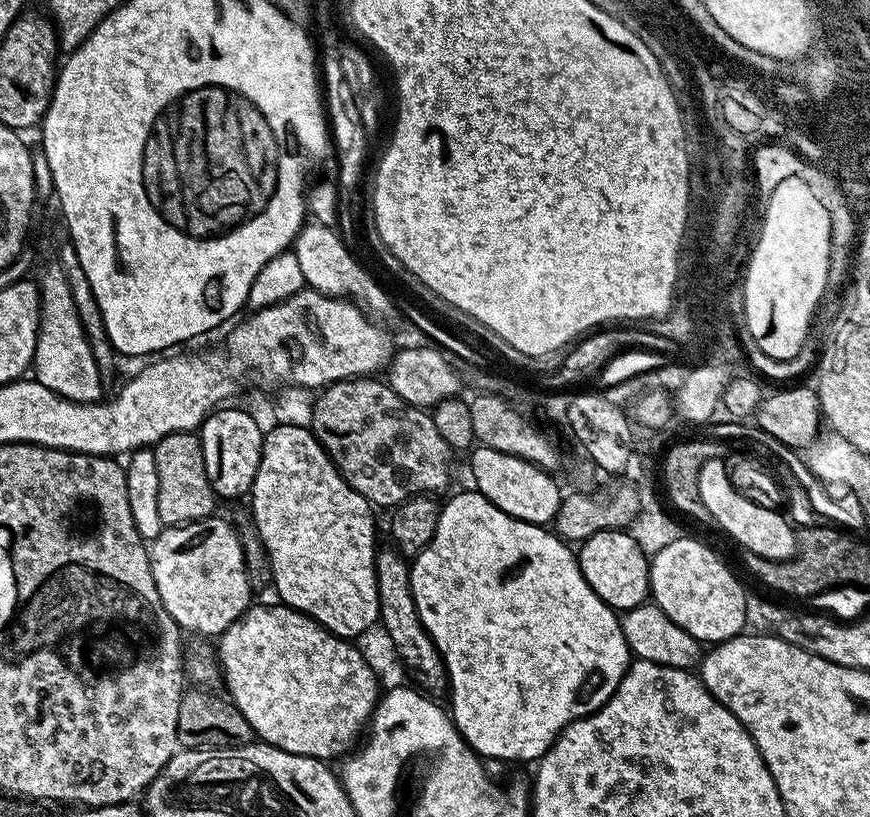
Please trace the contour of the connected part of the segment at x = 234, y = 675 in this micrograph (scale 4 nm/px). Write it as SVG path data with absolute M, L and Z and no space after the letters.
M283 602L275 603L260 604L258 606L256 604L255 606L249 607L224 633L219 635L220 668L224 671L224 684L228 687L229 692L227 692L227 695L230 697L232 703L235 704L236 709L244 715L246 722L250 722L253 733L263 743L272 744L275 748L281 748L290 754L313 756L315 760L325 762L331 761L331 756L342 755L341 757L343 757L357 747L366 725L372 719L372 712L376 708L376 701L382 695L382 687L380 688L379 682L376 681L376 672L368 665L367 658L352 645L355 643L349 642L345 637L336 636L333 632L329 632L318 621L313 620L310 616L304 615L297 608L290 608Z

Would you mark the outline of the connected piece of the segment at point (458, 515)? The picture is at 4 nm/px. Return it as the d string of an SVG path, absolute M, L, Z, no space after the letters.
M469 490L452 496L440 509L438 530L434 538L411 561L412 593L418 606L420 623L428 631L428 637L435 642L444 660L444 668L448 672L450 693L452 692L452 708L450 715L453 724L460 731L469 748L481 758L500 759L505 762L512 760L539 761L540 757L552 747L561 730L574 720L579 720L585 713L597 712L618 690L624 677L624 671L630 663L628 643L622 634L620 616L616 609L611 608L586 582L580 569L580 562L575 551L572 552L567 543L556 535L555 531L539 524L531 524L525 520L514 518L498 506L494 506L481 492Z

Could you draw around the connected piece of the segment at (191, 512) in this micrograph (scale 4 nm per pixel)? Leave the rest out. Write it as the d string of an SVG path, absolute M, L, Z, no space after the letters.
M195 431L175 432L162 438L154 446L156 465L158 466L158 518L162 518L165 526L192 524L197 520L207 520L213 515L212 507L218 503L212 491L212 483L206 474L204 447Z

